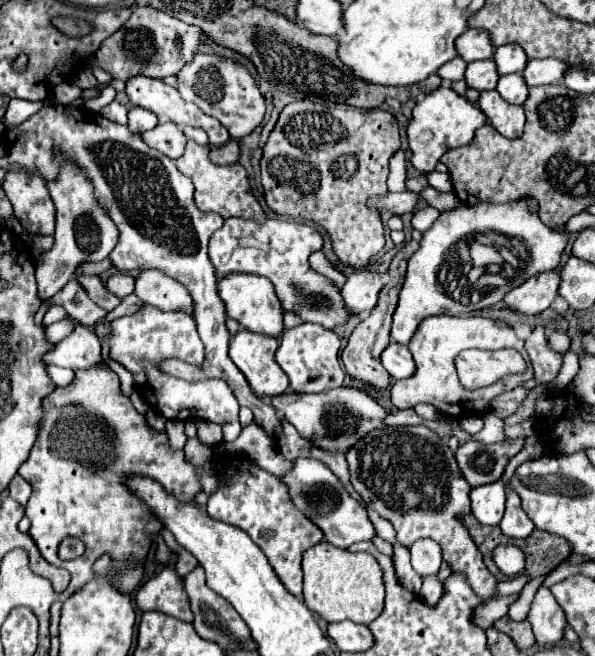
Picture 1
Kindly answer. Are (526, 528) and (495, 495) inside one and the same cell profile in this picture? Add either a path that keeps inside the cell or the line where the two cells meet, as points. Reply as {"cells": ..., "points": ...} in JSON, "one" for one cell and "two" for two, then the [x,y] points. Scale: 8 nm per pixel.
{"cells":"two","points":[[499,525],[504,514],[507,487]]}

